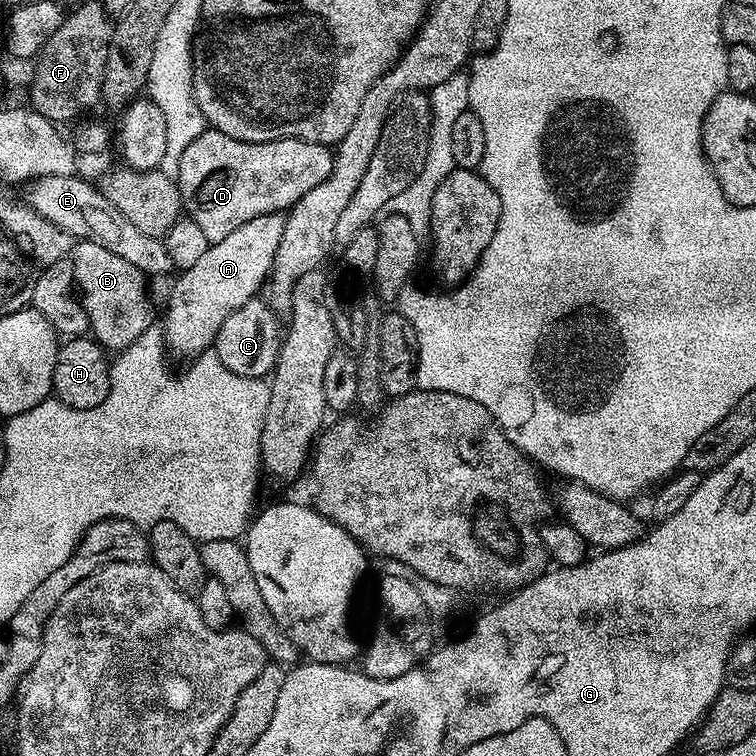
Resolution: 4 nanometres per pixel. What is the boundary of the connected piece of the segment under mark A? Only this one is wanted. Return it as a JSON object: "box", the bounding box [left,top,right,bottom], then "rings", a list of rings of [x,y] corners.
{"box":[162,212,284,358],"rings":[[[279,212],[250,218],[250,222],[238,226],[238,230],[226,234],[226,238],[209,243],[202,259],[179,273],[180,277],[172,284],[168,309],[162,320],[164,343],[173,357],[195,358],[207,353],[215,345],[222,322],[226,322],[238,306],[257,299],[259,292],[256,291],[265,287],[274,254],[278,254],[284,221]]]}

